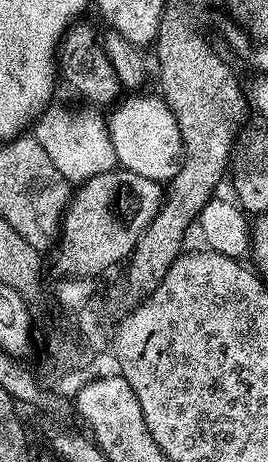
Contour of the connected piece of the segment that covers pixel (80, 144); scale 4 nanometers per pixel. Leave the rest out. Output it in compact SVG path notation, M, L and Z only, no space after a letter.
M46 108L40 114L41 122L39 117L35 136L43 151L47 151L51 163L55 163L58 174L64 180L66 177L69 181L75 181L74 183L82 183L100 173L113 171L118 162L106 126L95 125L87 119L79 121L75 117L64 117L53 108Z

